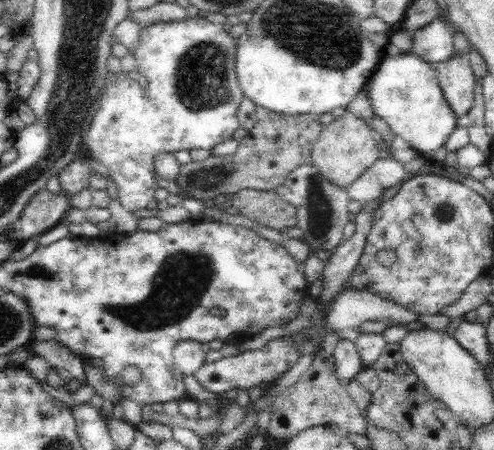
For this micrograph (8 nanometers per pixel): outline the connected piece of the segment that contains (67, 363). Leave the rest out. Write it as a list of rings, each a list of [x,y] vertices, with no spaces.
[[[33,336],[33,339],[31,339],[30,342],[31,342],[31,348],[33,349],[33,352],[37,354],[37,357],[45,358],[45,360],[49,362],[49,365],[51,365],[52,368],[65,369],[65,371],[68,371],[71,374],[72,378],[79,380],[82,384],[86,384],[86,376],[83,370],[82,357],[71,352],[67,347],[63,346],[61,343],[57,342],[56,340],[53,340],[49,343],[47,341],[37,340],[37,338]]]

